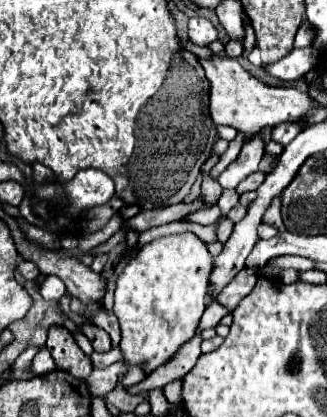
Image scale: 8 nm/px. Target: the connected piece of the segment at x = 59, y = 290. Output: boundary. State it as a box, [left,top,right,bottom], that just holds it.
[39,274,67,300]

